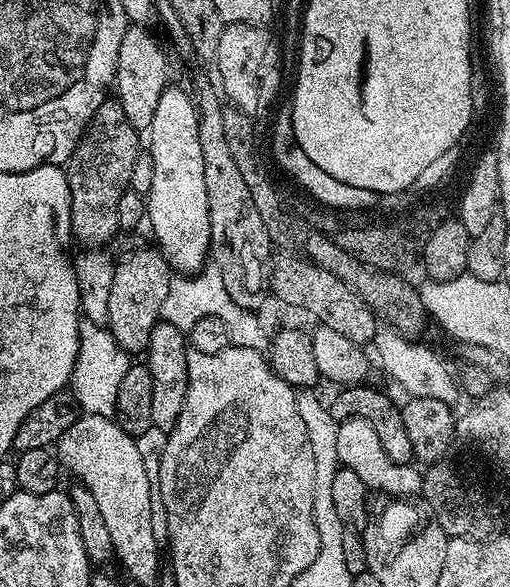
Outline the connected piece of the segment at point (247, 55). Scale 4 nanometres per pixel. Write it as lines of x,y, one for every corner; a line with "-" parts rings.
245,21
225,24
218,39
214,64
220,72
219,88
225,98
228,96
233,101
229,101
233,106
249,115
271,107
280,89
280,45
268,27
247,25

